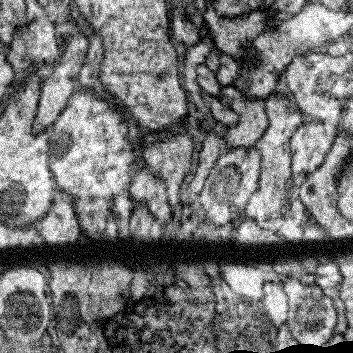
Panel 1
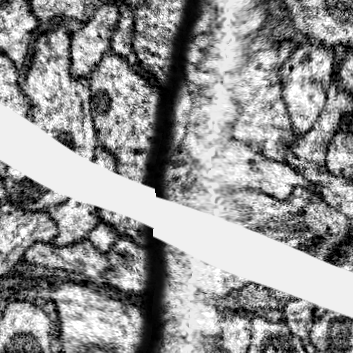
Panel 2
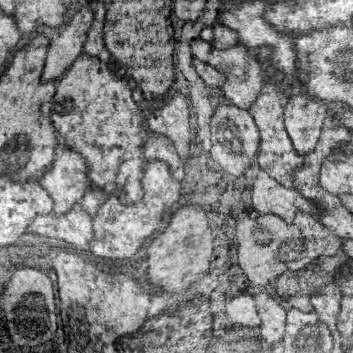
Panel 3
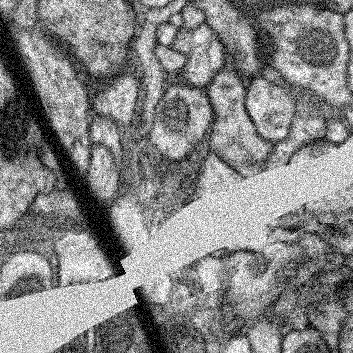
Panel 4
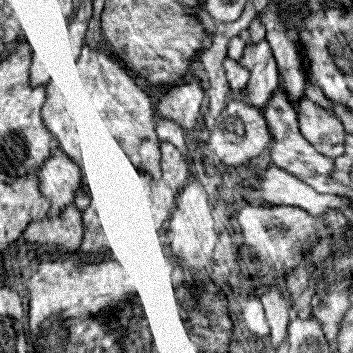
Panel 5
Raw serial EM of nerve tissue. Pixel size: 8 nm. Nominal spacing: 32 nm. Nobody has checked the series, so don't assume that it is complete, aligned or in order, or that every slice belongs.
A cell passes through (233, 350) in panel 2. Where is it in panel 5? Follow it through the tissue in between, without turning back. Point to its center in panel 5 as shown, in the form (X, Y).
(278, 312)

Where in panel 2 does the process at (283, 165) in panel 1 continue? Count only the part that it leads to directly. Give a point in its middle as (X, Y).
(266, 130)

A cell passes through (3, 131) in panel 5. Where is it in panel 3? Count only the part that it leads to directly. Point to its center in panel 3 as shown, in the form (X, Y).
(18, 140)

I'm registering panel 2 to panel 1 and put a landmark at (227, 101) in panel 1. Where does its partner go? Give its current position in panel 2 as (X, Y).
(204, 68)

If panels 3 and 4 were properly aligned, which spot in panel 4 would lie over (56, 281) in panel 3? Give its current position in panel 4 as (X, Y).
(57, 264)

